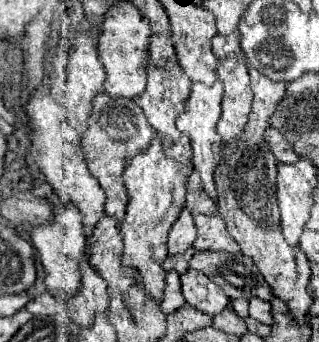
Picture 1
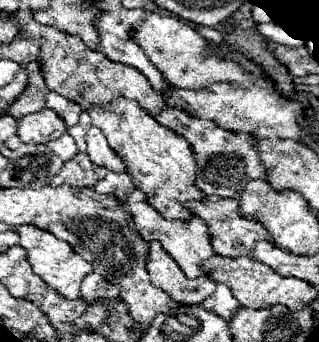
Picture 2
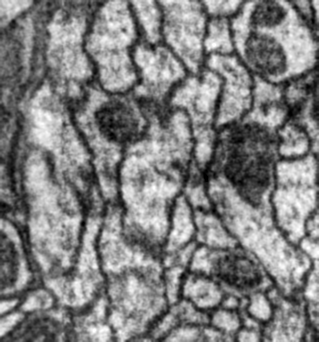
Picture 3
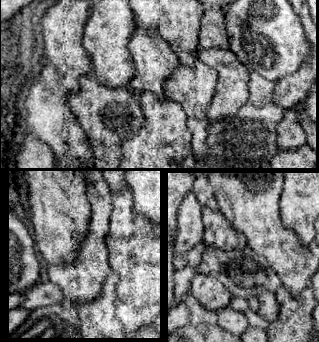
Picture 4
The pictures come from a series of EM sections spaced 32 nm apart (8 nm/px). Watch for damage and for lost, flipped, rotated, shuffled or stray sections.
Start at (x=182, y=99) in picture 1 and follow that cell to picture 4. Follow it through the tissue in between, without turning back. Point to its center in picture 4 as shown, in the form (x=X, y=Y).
(x=158, y=61)

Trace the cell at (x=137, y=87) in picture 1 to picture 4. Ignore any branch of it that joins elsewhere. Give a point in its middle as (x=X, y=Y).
(x=112, y=24)

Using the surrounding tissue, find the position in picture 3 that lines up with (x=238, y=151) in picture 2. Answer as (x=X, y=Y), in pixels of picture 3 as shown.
(x=94, y=123)

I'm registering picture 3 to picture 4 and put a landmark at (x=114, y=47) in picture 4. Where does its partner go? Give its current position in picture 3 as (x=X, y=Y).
(x=113, y=51)

